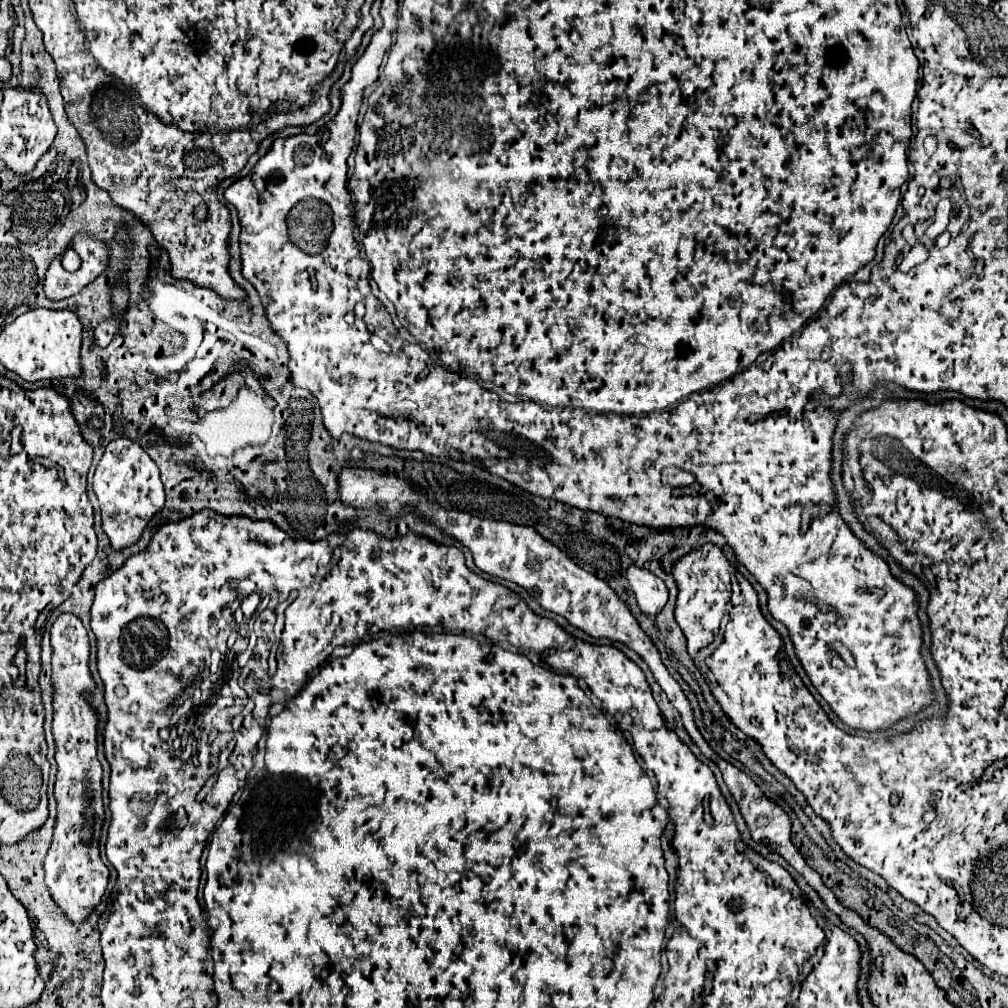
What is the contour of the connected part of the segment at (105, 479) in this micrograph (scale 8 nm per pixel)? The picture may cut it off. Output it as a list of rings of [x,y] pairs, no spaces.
[[[116,439],[106,447],[94,473],[94,493],[100,503],[104,533],[108,535],[114,551],[122,551],[142,537],[148,523],[164,507],[166,497],[158,465],[130,439]]]

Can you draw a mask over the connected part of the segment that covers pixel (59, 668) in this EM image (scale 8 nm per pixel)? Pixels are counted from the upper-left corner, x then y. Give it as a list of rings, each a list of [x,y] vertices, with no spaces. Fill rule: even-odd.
[[[62,613],[54,625],[52,625],[52,733],[56,741],[56,783],[54,783],[54,797],[58,803],[58,815],[56,815],[56,827],[54,827],[54,839],[50,845],[50,851],[44,859],[44,871],[46,871],[46,887],[52,895],[52,883],[58,887],[60,895],[52,895],[56,905],[62,909],[66,919],[70,923],[84,923],[86,917],[100,905],[106,885],[110,879],[108,867],[100,859],[99,840],[104,821],[104,805],[102,805],[102,767],[96,759],[96,727],[98,727],[98,713],[92,707],[90,699],[84,697],[84,693],[92,693],[96,689],[96,683],[92,679],[92,673],[88,669],[88,657],[90,657],[90,639],[86,635],[86,629],[82,621],[76,615]],[[92,791],[92,809],[96,813],[96,825],[90,845],[80,843],[80,833],[84,827],[84,793]]]

